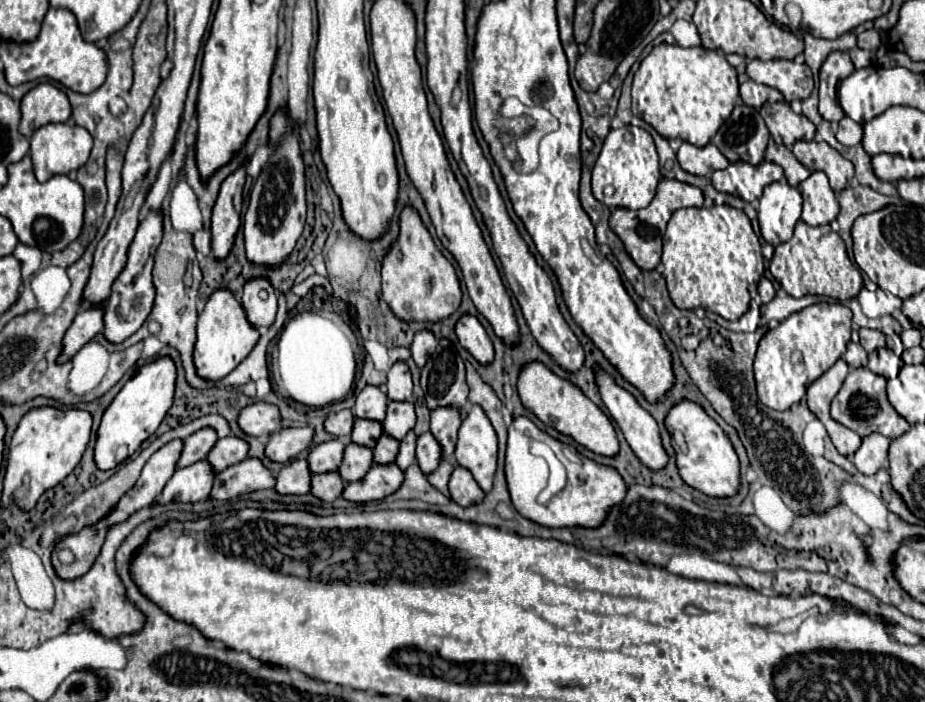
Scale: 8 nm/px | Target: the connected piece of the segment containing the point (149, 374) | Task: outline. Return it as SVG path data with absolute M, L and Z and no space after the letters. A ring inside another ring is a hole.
M159 356L157 360L143 364L139 372L125 382L121 392L113 398L109 408L103 414L101 426L99 426L99 438L95 444L95 464L101 470L111 470L117 466L115 452L121 444L127 444L129 454L133 454L161 424L167 410L173 404L175 394L175 380L177 380L177 368L175 362L169 356Z

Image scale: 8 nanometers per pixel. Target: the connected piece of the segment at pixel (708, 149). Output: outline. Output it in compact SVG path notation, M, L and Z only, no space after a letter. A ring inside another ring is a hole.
M683 142L677 160L685 172L697 174L697 176L709 176L715 170L723 170L729 166L729 160L719 152L715 144L707 144L705 148L697 148L689 142Z

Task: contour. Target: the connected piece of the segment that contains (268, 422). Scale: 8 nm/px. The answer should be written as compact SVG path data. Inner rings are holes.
M255 402L241 410L239 414L239 426L245 434L267 438L281 426L281 414L275 404L267 402Z

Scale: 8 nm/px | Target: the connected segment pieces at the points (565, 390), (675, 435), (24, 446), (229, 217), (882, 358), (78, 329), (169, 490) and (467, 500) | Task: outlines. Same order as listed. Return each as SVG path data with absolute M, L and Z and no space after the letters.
M533 360L531 364L525 364L519 372L517 382L519 398L525 408L529 408L543 424L557 428L561 434L567 434L575 438L579 444L589 448L595 454L603 456L615 456L619 452L619 442L615 436L615 428L609 422L609 418L603 414L601 408L597 408L575 384L569 380L559 378L555 372L551 372L543 362Z
M683 398L665 416L665 426L671 434L671 446L675 450L675 462L685 484L697 488L699 492L715 498L725 498L737 494L739 488L739 458L719 428L719 424L695 402Z
M51 406L31 408L21 418L9 448L9 462L3 482L1 504L9 506L15 502L23 510L31 510L45 490L65 480L67 474L71 474L73 468L79 464L91 438L91 426L93 418L87 410L71 408L65 412Z
M247 160L221 182L219 198L211 218L211 248L215 258L225 258L231 252L235 232L241 224L241 192L247 178Z
M887 347L877 349L868 355L867 367L873 373L885 376L886 379L896 378L903 365L901 357L896 356Z
M99 304L99 308L85 306L75 316L71 328L67 330L67 334L63 338L63 354L61 354L59 362L73 358L73 354L77 354L79 348L83 344L87 344L89 340L93 340L101 330L103 330L103 304Z
M199 460L187 468L177 468L171 480L167 482L163 494L159 496L161 504L167 502L197 502L209 498L215 472L207 460Z
M457 466L451 474L449 492L451 492L451 500L457 502L459 506L479 504L485 498L485 492L479 488L471 472L467 472L467 468L461 468L461 466Z

